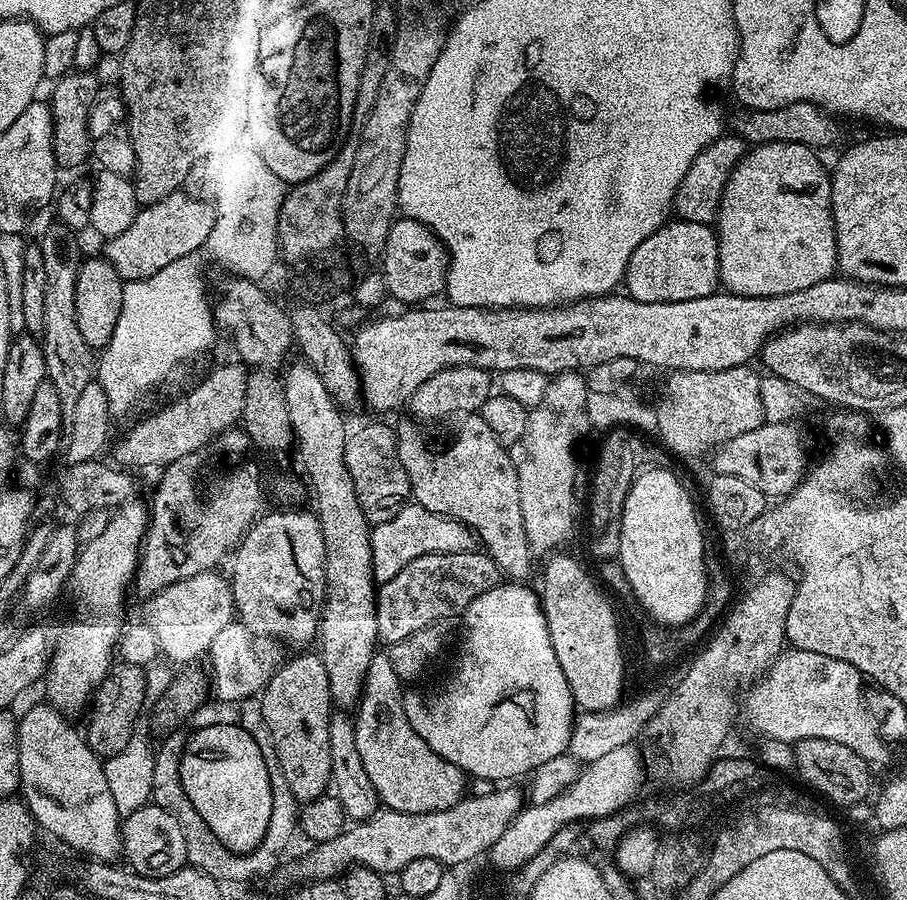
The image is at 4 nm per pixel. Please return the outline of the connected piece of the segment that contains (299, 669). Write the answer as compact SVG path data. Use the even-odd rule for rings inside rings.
M319 655L296 656L288 660L276 673L267 677L266 683L259 693L262 716L270 728L274 754L277 755L282 773L286 776L287 785L299 802L307 802L320 798L329 791L332 783L332 767L330 766L330 722L334 715L334 705L330 694L330 678L326 678L326 666Z

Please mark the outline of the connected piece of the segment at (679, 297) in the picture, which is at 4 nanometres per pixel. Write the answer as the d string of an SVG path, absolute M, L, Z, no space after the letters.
M672 218L665 222L658 230L654 230L654 234L650 234L650 238L646 238L646 242L642 242L642 246L638 246L638 250L634 250L634 254L630 254L628 265L624 271L624 279L622 281L627 295L633 296L638 302L690 302L690 298L706 298L712 295L721 287L722 277L720 274L720 259L718 258L718 242L716 241L716 233L709 225L699 224L698 222L686 222L679 218Z

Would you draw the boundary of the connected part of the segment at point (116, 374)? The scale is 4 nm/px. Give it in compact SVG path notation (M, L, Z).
M187 256L162 266L150 278L125 283L118 326L98 356L98 382L106 390L113 413L126 411L147 388L166 379L179 360L206 351L218 333L213 309L210 304L208 308L204 293L204 280L194 261Z

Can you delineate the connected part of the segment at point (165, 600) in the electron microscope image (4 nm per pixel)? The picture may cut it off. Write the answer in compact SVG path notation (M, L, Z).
M213 570L210 572L203 572L202 574L194 574L194 578L186 578L185 580L182 580L180 582L174 582L170 586L166 586L162 589L161 592L156 593L155 596L151 597L147 601L148 609L145 610L143 619L146 621L149 628L152 629L153 632L156 633L156 641L158 642L158 646L160 647L160 652L163 653L163 655L168 655L173 665L176 664L184 664L180 666L188 666L191 664L188 664L191 662L191 660L196 660L199 658L200 655L207 653L209 649L212 647L212 638L216 636L218 633L220 633L221 630L226 630L226 626L230 623L233 623L234 620L234 605L232 602L232 585L229 583L227 579L224 580L222 577L219 576L219 571Z

